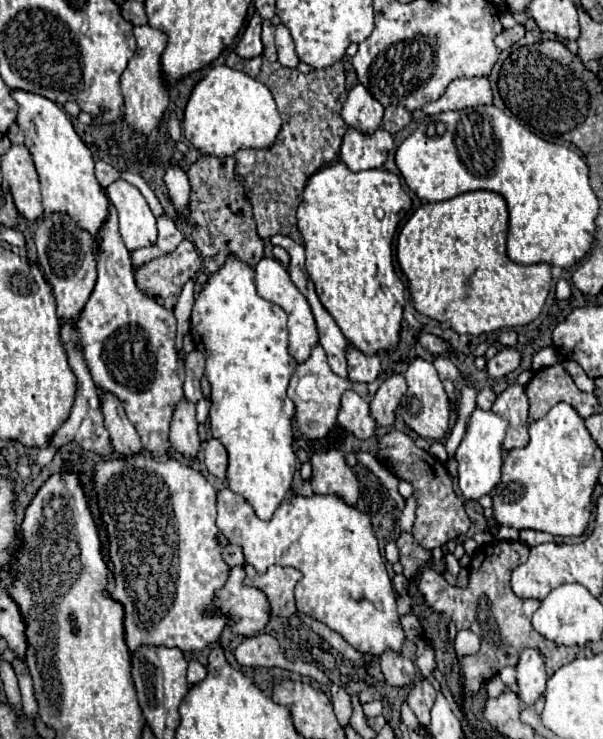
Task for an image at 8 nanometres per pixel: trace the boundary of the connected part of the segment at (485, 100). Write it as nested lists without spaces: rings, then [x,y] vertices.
[[[472,77],[472,79],[456,79],[448,85],[446,93],[438,101],[430,101],[422,107],[426,115],[452,111],[452,109],[466,109],[476,105],[492,103],[492,89],[486,77]]]

